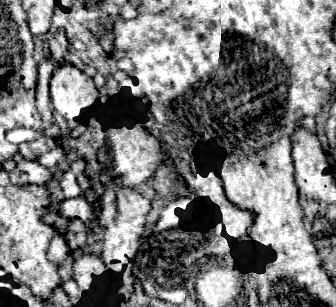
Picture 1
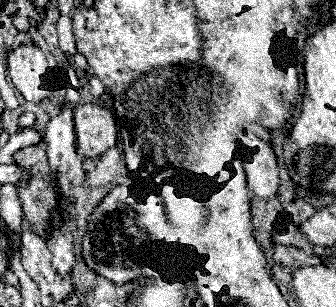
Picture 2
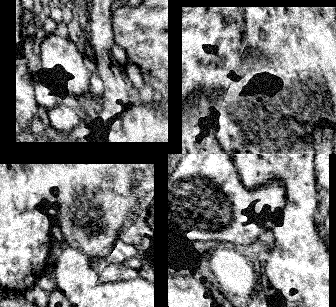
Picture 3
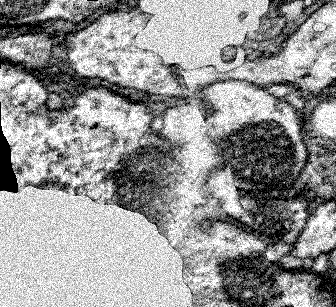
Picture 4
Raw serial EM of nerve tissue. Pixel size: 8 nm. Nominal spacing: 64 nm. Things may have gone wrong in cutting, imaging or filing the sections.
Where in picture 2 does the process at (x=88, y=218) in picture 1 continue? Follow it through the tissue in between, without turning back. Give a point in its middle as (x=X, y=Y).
(x=8, y=174)

